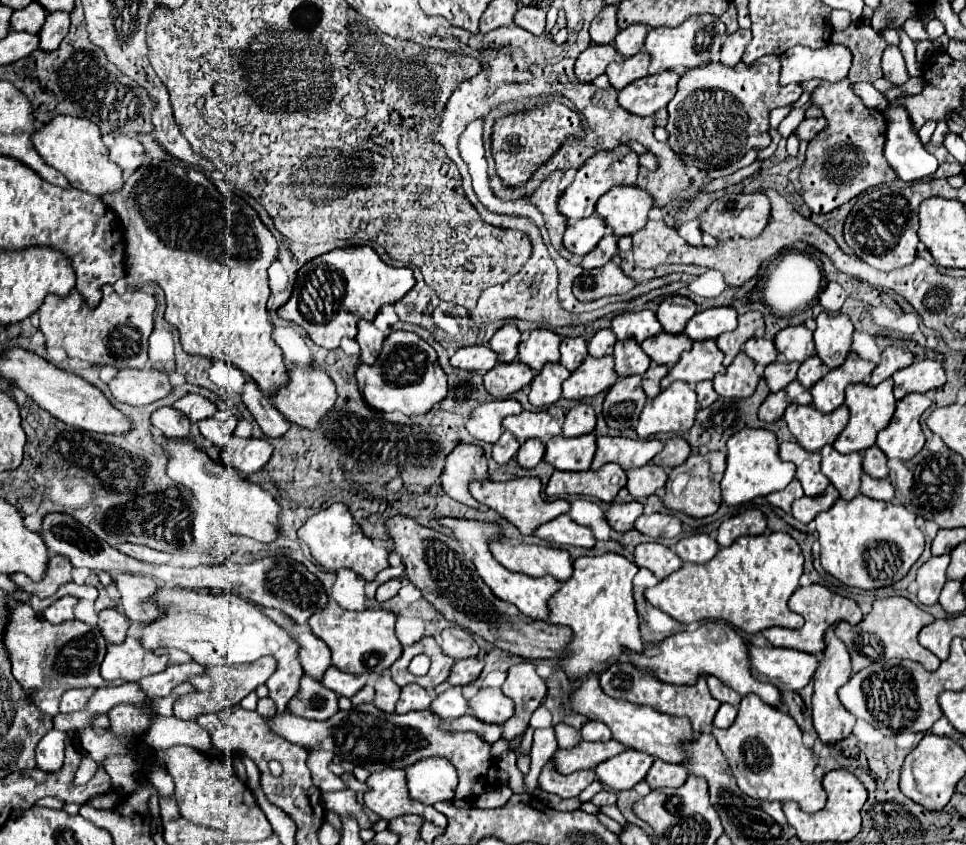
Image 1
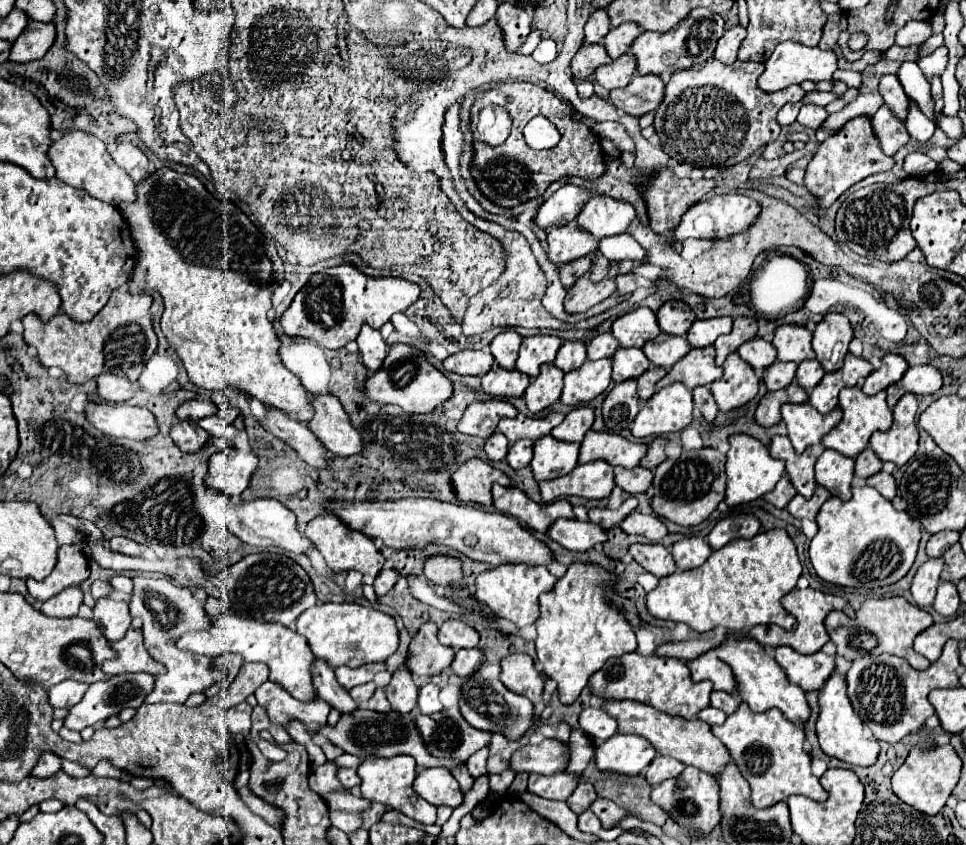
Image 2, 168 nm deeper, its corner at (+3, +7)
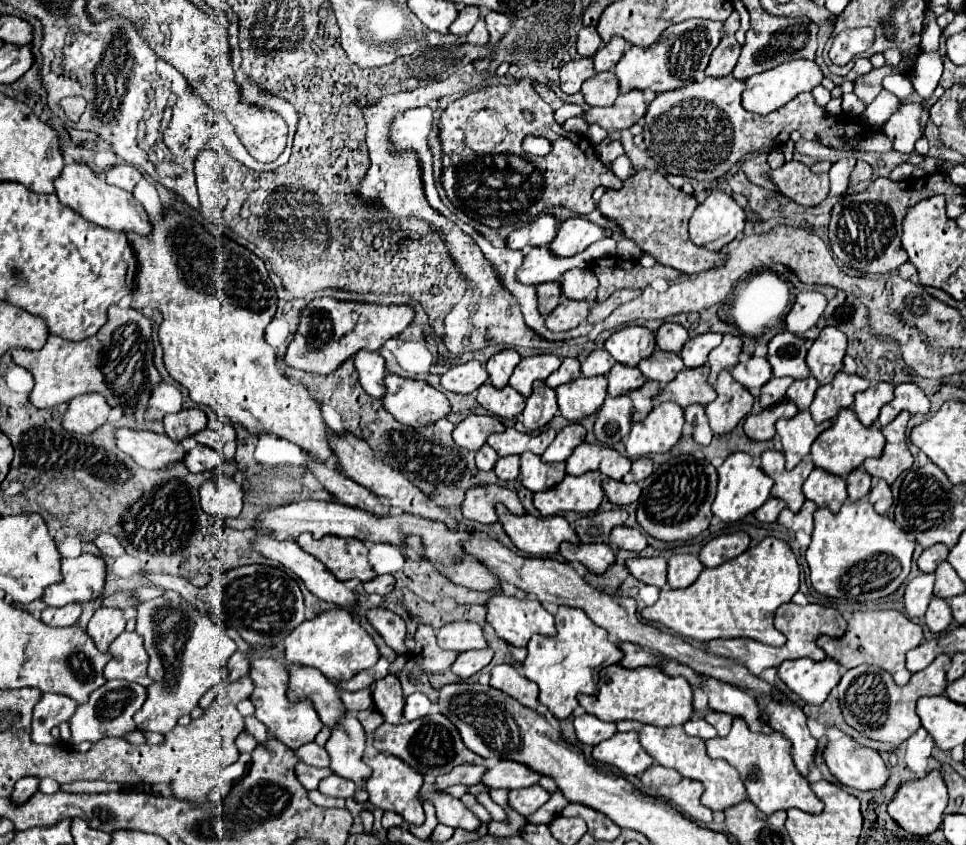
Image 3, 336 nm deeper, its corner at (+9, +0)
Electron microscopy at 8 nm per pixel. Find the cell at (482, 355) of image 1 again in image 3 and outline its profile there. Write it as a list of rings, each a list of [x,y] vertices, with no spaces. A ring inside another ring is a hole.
[[[477,360],[455,364],[441,376],[441,386],[457,394],[469,394],[485,382],[487,382],[487,370]]]

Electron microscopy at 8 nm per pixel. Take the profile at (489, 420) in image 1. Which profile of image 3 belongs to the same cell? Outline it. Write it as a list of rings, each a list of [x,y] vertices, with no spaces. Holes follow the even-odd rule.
[[[469,414],[463,422],[459,422],[453,430],[453,440],[467,448],[467,450],[479,450],[487,438],[493,434],[493,432],[503,432],[505,426],[499,418],[495,416],[481,416],[481,414]]]

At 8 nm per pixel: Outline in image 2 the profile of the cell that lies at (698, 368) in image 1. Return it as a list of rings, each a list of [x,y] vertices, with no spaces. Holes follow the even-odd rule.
[[[691,349],[675,367],[667,371],[667,375],[659,381],[657,391],[671,385],[671,383],[683,383],[687,389],[695,389],[699,385],[711,385],[721,377],[723,369],[715,365],[715,349]]]

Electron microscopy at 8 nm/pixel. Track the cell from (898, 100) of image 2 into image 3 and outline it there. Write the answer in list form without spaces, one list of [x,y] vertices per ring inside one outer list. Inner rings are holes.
[[[919,104],[919,108],[899,108],[885,122],[883,132],[893,140],[895,150],[913,152],[917,138],[923,136],[921,112],[923,112],[923,104]]]

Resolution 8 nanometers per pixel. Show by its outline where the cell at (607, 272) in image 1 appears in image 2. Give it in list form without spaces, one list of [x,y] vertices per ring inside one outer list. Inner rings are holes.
[[[583,275],[569,291],[565,297],[565,309],[567,313],[583,313],[591,309],[593,305],[601,303],[609,295],[613,295],[617,289],[615,279],[605,277],[601,283],[591,283],[587,281],[587,275]]]

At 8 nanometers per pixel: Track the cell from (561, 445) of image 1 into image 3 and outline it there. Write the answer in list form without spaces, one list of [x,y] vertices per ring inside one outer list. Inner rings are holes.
[[[533,452],[521,454],[521,484],[531,492],[543,492],[565,478],[565,462],[543,462]]]

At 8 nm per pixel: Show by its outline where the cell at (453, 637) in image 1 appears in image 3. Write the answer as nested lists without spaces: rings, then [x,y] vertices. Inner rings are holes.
[[[475,622],[445,624],[437,634],[437,644],[441,644],[443,650],[455,650],[455,652],[487,648],[481,626]]]

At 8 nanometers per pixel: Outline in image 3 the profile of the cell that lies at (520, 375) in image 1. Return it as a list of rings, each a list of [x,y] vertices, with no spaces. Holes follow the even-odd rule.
[[[485,382],[481,388],[479,388],[479,394],[477,394],[477,402],[489,410],[491,414],[495,416],[501,416],[501,418],[515,418],[517,414],[523,412],[525,408],[525,398],[511,386],[505,386],[505,388],[495,388],[493,384]]]

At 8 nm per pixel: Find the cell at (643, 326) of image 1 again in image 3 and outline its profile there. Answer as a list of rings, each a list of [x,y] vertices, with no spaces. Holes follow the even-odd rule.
[[[623,326],[615,330],[607,342],[605,350],[621,364],[637,366],[645,356],[651,356],[655,350],[655,332],[645,326]]]

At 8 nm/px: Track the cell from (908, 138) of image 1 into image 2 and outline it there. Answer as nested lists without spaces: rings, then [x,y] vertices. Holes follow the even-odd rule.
[[[913,151],[905,157],[905,163],[903,163],[903,169],[907,171],[907,175],[911,177],[919,177],[919,175],[927,175],[927,173],[933,173],[937,169],[937,163],[927,157],[925,153],[921,151]]]

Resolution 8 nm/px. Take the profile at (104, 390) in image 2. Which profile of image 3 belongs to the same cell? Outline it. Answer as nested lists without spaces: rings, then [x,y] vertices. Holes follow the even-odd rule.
[[[81,394],[69,402],[69,408],[63,416],[63,428],[71,432],[89,434],[101,424],[105,424],[111,406],[101,394]]]

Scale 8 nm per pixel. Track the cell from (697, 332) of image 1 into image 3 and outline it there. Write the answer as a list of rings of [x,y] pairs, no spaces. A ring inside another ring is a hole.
[[[705,332],[705,334],[697,334],[693,338],[689,338],[681,350],[681,358],[685,362],[687,368],[697,368],[703,366],[707,362],[709,352],[721,344],[723,334],[715,334],[715,332]]]

